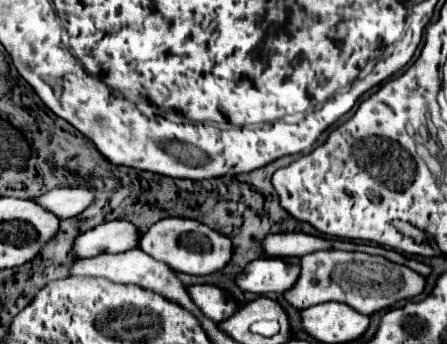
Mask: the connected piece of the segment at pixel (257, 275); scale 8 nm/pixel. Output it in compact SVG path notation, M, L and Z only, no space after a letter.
M255 259L235 277L241 291L255 295L283 293L299 277L299 265L289 265L281 259Z

